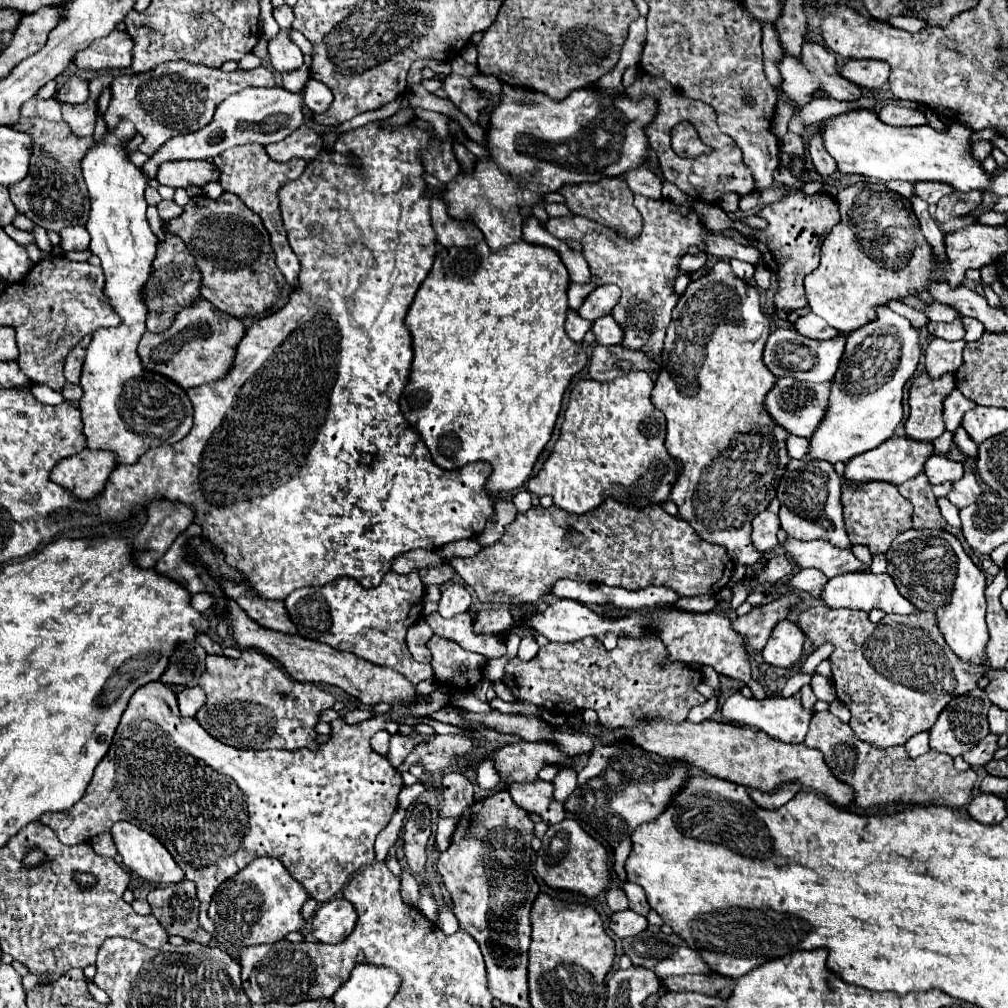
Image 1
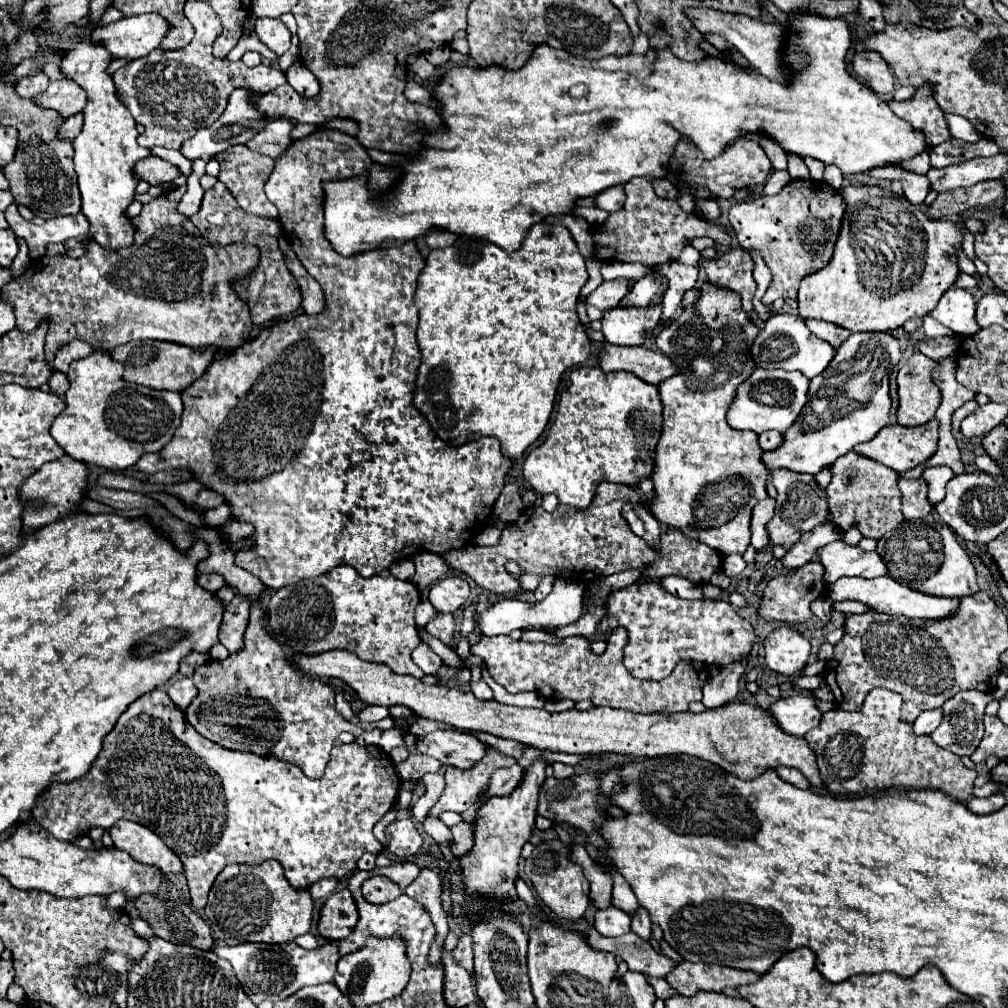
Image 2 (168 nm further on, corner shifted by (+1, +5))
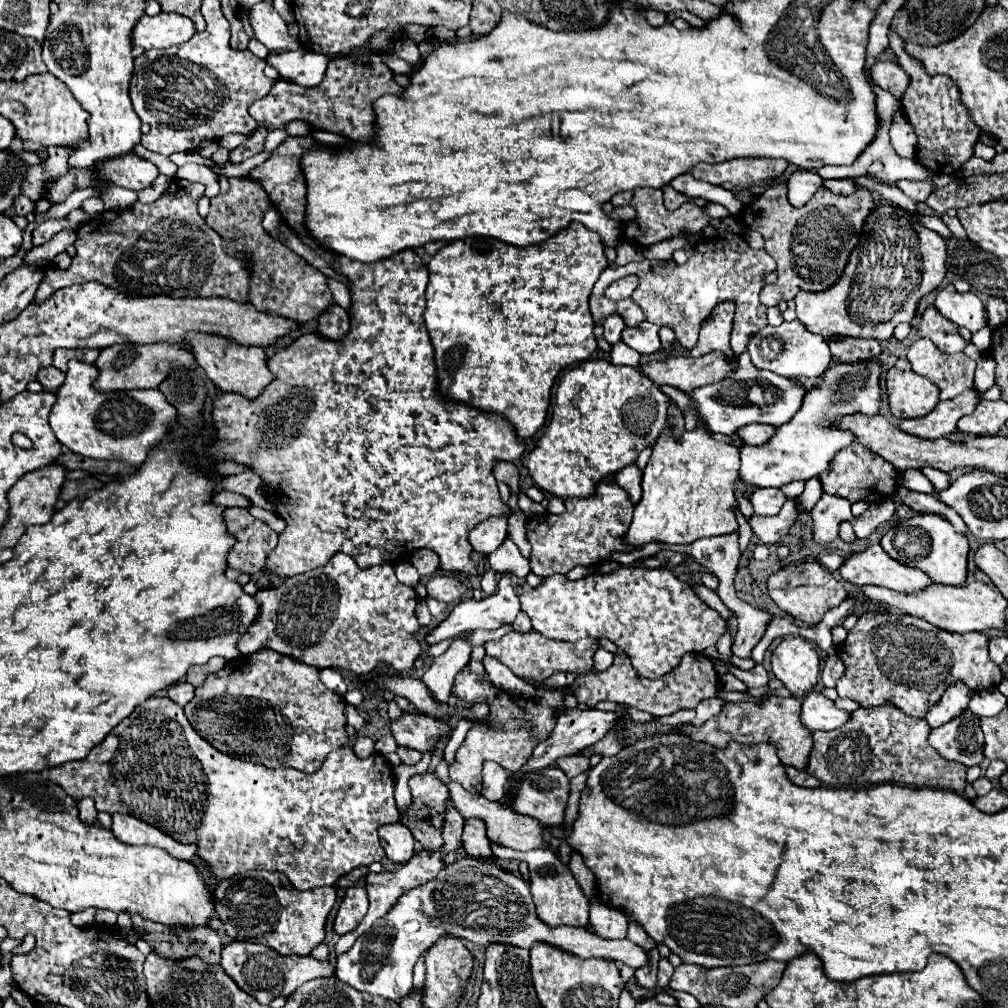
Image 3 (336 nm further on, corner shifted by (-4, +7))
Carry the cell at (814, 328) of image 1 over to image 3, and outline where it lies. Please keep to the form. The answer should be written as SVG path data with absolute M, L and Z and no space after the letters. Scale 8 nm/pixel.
M838 338L828 342L832 356L840 362L868 362L880 356L880 344L876 340L854 340L854 338Z

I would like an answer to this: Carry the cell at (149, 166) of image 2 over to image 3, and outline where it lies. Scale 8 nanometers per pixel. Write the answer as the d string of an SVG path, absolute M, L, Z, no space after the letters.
M126 154L112 160L102 160L94 164L94 168L76 168L74 186L82 190L102 184L114 184L138 192L142 188L148 188L158 174L160 172L152 162L136 154Z

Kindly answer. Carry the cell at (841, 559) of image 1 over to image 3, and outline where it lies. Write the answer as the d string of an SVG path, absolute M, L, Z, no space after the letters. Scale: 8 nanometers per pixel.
M872 544L864 552L850 556L842 564L840 576L858 586L878 584L900 594L916 594L934 584L922 570L890 558L880 544Z

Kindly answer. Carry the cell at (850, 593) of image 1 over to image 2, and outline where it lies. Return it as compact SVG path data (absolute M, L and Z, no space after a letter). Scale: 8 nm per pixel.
M843 576L837 582L829 586L829 596L833 602L841 600L857 600L867 604L871 610L885 612L885 614L897 614L897 616L907 616L907 618L945 618L953 614L957 608L959 600L949 600L949 598L937 598L937 596L927 596L917 590L911 590L899 582L895 582L889 576L879 576L879 578L849 578Z

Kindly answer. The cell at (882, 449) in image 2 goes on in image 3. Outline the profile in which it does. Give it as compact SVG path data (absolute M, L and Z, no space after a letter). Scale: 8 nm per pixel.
M968 388L966 392L962 392L956 398L938 402L938 406L928 416L902 420L902 430L912 432L914 436L928 438L928 440L948 436L948 434L952 434L956 430L956 422L962 416L974 412L980 398L982 396L974 388Z

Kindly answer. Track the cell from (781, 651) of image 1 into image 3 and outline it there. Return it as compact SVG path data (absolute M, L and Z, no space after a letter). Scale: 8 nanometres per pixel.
M784 638L772 654L772 672L792 696L806 696L818 682L820 656L808 640Z

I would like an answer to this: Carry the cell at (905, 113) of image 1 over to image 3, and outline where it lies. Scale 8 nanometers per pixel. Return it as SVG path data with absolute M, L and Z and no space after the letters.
M890 32L890 48L894 50L898 64L910 76L910 86L904 92L900 104L906 120L912 124L918 136L916 160L936 176L956 174L962 170L964 162L972 158L974 144L978 142L982 130L976 126L970 112L962 104L960 88L948 76L928 76L924 64L906 54L904 40L896 32Z

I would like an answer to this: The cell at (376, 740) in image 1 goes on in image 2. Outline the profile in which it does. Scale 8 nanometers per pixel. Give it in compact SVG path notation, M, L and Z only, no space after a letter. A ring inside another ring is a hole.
M255 600L243 650L229 654L225 660L209 660L195 670L193 680L199 694L185 710L185 718L197 732L219 746L277 756L299 766L307 778L321 778L337 736L351 732L359 738L365 730L337 714L331 686L291 666L283 648L265 632L263 618L261 602ZM253 740L261 742L261 750L253 750Z

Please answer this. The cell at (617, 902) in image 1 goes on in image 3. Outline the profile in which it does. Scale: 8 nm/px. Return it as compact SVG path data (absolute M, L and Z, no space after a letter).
M450 780L446 786L448 786L452 802L454 802L456 810L462 814L462 818L480 818L486 824L486 834L488 834L490 842L506 846L506 848L512 848L512 850L522 850L522 852L534 850L534 848L540 848L540 846L548 848L548 844L540 842L542 826L534 818L518 816L516 812L510 812L510 808L504 806L504 804L500 804L500 802L490 802L484 796L474 796L474 794L466 792L458 782Z

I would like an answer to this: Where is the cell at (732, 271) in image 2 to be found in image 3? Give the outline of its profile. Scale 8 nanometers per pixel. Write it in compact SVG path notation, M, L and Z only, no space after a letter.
M724 234L724 236L716 236L712 240L700 240L694 244L694 252L692 256L684 262L684 264L676 264L676 262L668 262L666 266L658 266L658 268L648 268L646 272L640 274L638 270L638 278L640 284L632 294L632 300L638 300L640 308L646 312L648 322L656 324L656 326L668 326L674 330L676 340L686 348L694 348L698 342L698 332L702 328L702 324L712 316L712 310L720 304L720 302L734 302L736 310L734 310L734 322L732 322L732 334L730 334L730 348L736 356L740 356L742 352L746 352L746 344L750 340L752 334L756 334L760 328L764 328L766 322L766 306L758 300L760 290L764 288L764 278L766 274L774 272L776 264L774 260L764 252L764 250L754 250L748 246L744 234Z

